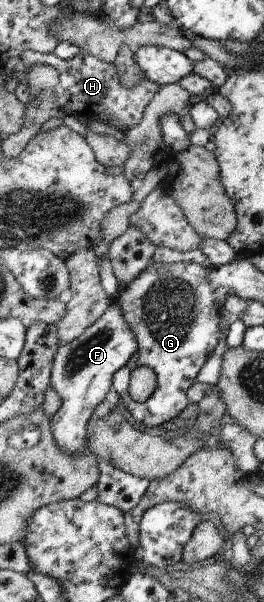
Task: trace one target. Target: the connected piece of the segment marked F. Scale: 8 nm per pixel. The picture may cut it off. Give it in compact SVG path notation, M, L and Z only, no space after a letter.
M111 304L106 312L72 342L60 345L54 357L50 386L60 396L62 405L50 418L53 439L70 455L80 457L86 448L87 423L97 406L110 392L113 376L138 350L136 333L124 318L121 305Z

